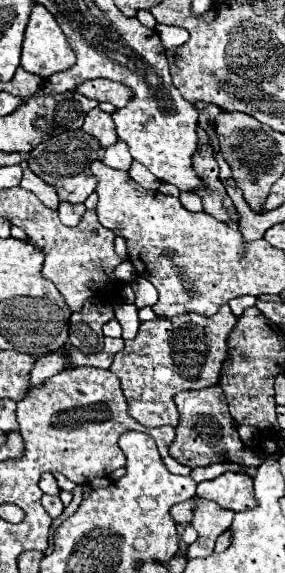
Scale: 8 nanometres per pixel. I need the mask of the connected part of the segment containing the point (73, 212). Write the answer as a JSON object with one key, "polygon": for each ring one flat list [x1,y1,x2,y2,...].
{"polygon":[[60,202,59,207,60,221,66,226,76,226,82,215,86,211,84,204,70,204,69,202]]}

